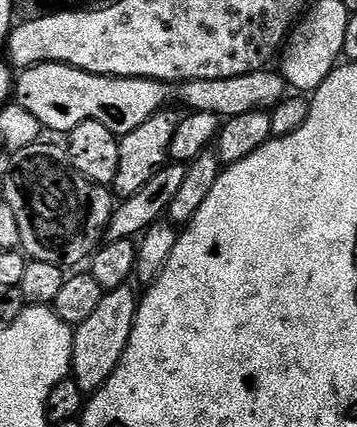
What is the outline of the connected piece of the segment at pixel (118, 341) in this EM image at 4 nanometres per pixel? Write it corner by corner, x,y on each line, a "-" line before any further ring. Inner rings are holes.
127,286
107,292
102,297
98,310
87,321
82,321
80,327
75,328
72,337
72,369
70,375
86,393
95,393
102,385
106,385
106,381
112,376
114,369
118,369
118,361
122,361
122,353
126,353
130,333
134,329
138,302
137,292
134,293
132,290
131,286

